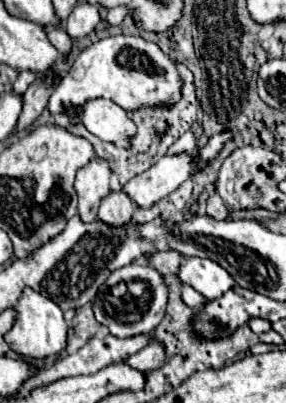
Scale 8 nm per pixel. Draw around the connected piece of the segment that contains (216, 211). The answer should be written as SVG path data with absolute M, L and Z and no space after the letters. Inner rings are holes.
M215 194L210 195L207 200L206 214L213 216L213 218L221 218L221 220L225 220L225 218L231 214L231 211L229 208L225 208L223 200L221 200L221 198Z

